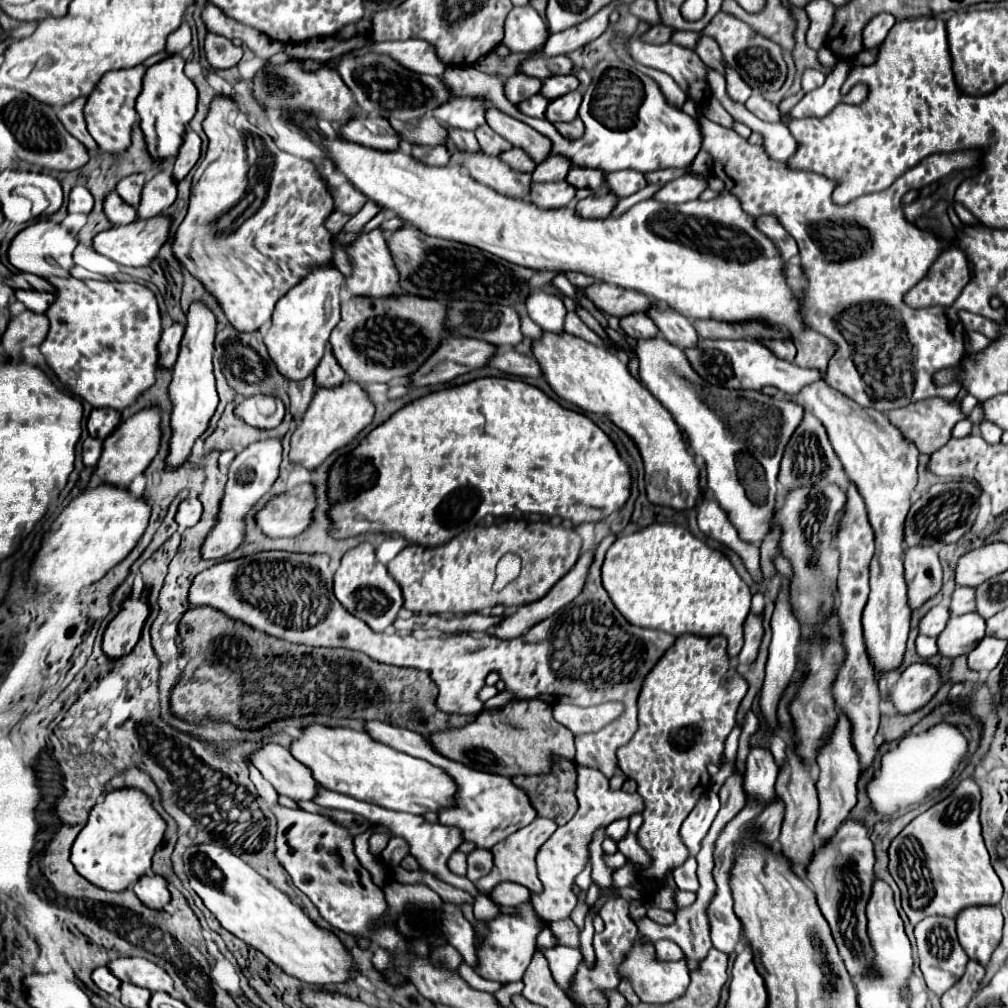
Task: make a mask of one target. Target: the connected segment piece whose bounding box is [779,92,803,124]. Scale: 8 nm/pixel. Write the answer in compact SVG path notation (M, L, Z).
M799 92L799 94L795 94L795 96L787 96L781 104L779 104L779 112L781 112L781 120L787 124L789 120L791 120L791 116L789 116L789 112L791 112L791 108L799 102L803 98L803 92Z

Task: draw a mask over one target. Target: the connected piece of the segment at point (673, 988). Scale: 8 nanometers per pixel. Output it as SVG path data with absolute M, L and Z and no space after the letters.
M637 936L631 950L625 954L623 962L619 964L619 976L621 980L629 980L635 994L641 998L641 1002L649 1004L665 1004L675 998L681 998L689 986L689 970L685 960L679 962L665 962L659 960L655 954L655 946L649 938Z

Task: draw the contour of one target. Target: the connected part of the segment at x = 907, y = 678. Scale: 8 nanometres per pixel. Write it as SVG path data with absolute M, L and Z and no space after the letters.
M911 664L891 686L889 702L899 714L909 714L929 702L939 686L941 678L937 668L929 664Z

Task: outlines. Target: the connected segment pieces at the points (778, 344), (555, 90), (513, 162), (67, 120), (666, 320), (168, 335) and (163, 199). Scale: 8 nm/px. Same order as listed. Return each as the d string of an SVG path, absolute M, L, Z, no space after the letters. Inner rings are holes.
M759 339L758 342L771 350L777 357L792 361L796 355L796 348L792 340Z
M567 74L567 76L551 76L547 80L543 80L543 86L539 90L541 96L549 98L549 100L555 100L567 92L573 92L579 88L579 80L573 76L573 74Z
M511 148L507 152L501 152L499 160L505 162L509 168L513 168L517 172L531 172L531 170L535 170L535 160L531 160L531 156L527 156L525 150L519 150L519 148Z
M81 96L81 98L75 98L73 102L65 104L63 108L59 108L57 114L59 114L59 120L63 122L63 126L65 126L67 130L71 130L71 134L73 134L75 138L79 138L79 140L87 146L87 150L95 150L97 144L95 144L95 140L91 138L91 134L87 132L85 118L83 118L83 106L85 106L85 98Z
M657 302L657 306L659 306L659 310L651 310L649 316L655 320L655 324L659 326L665 340L679 346L681 350L693 348L697 344L699 336L697 336L695 328L693 328L691 320L687 320L679 312L671 310L669 306L661 306L659 302Z
M173 322L167 330L163 330L161 342L159 342L159 366L161 368L173 368L175 358L179 354L179 342L183 338L185 326L179 322Z
M171 166L157 172L151 180L145 182L141 202L137 206L137 218L153 218L167 210L177 196L175 180L171 178Z

